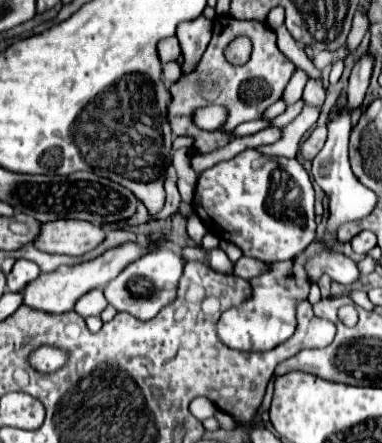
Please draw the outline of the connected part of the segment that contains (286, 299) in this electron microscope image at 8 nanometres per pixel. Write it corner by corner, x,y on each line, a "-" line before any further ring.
301,253
297,255
295,261
283,261
283,263
273,263
273,269
269,273
263,273
255,279
251,279
253,285
253,295
239,307
233,307
223,313
217,333
225,345
231,349
241,349
241,351
267,351
283,343
295,333
295,307
297,301
307,299
309,293
309,277
305,273
305,259
309,255

